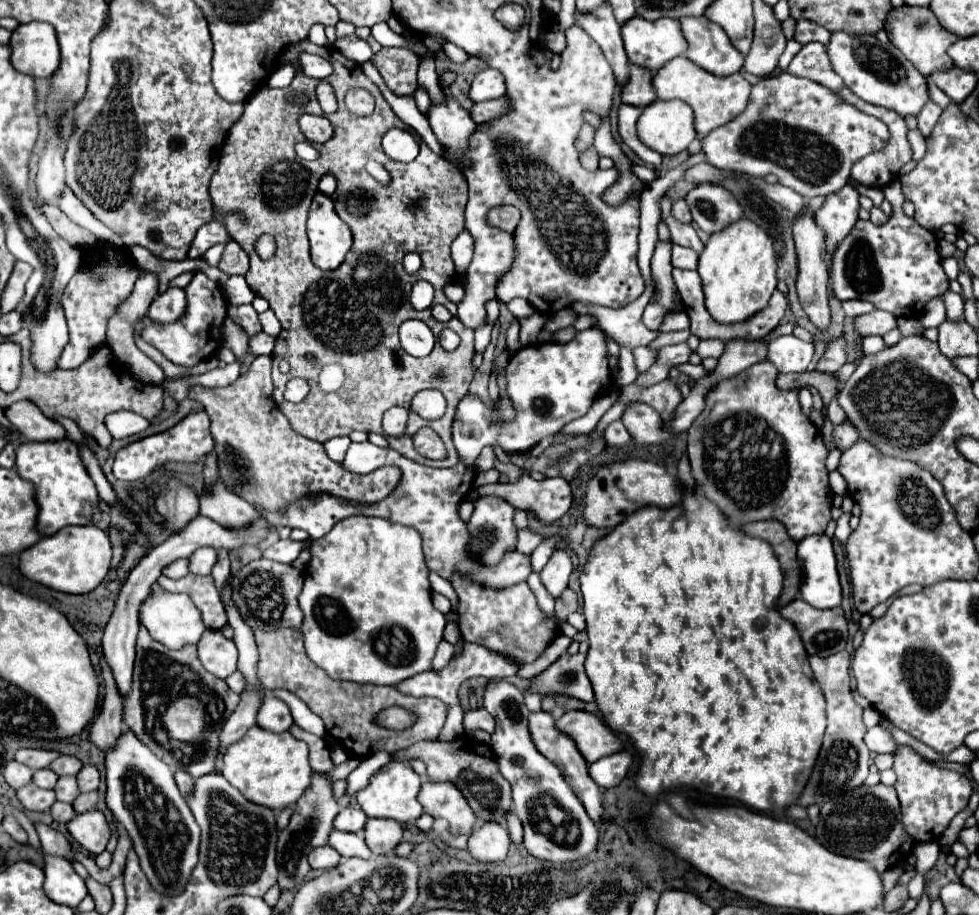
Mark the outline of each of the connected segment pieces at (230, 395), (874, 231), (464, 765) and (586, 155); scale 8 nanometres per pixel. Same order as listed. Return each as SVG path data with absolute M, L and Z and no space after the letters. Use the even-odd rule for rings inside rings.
M258 356L248 368L248 374L240 376L234 384L224 388L192 386L188 394L188 398L202 402L210 416L220 476L228 482L228 488L236 490L236 494L250 504L258 502L268 510L280 510L310 492L328 492L366 504L384 500L398 486L402 478L400 468L384 466L366 476L358 476L330 460L320 442L304 438L290 428L288 418L284 418L272 400L274 386L270 370L272 356Z
M898 178L882 190L886 200L892 204L892 216L882 226L876 226L870 220L858 220L852 232L836 246L830 262L832 290L838 300L860 298L872 302L878 310L896 316L918 316L928 300L949 289L949 279L942 270L942 258L938 254L938 238L902 212L904 194ZM918 248L922 248L922 252L918 252ZM882 264L888 264L884 276ZM880 284L886 290L896 292L880 292Z
M460 736L452 742L418 742L406 750L398 750L392 754L394 762L400 762L400 758L416 758L422 760L428 768L428 778L432 778L434 782L438 780L446 780L446 782L456 782L456 786L460 786L460 792L464 794L464 798L468 798L468 804L472 806L474 814L482 820L496 820L502 826L506 826L504 822L504 814L512 808L512 796L510 796L510 786L508 780L500 774L498 766L496 766L496 758L492 754L492 750L486 744L476 742L472 736Z
M590 146L590 148L586 148L582 154L580 154L580 162L582 162L582 166L586 168L586 170L596 170L598 168L598 152L594 150L594 146Z

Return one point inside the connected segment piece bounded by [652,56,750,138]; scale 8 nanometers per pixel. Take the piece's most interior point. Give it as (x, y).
(715, 100)

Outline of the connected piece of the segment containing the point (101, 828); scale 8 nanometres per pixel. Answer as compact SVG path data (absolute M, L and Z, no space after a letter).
M92 810L92 812L76 814L72 822L68 822L68 832L90 854L100 854L106 850L112 830L106 816L100 810Z

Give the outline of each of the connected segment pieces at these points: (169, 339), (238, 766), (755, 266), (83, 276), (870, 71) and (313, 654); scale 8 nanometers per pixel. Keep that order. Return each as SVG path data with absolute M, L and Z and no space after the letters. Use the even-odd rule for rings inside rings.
M194 276L190 284L185 288L186 298L188 298L188 312L180 322L174 324L154 324L144 320L144 330L142 338L158 348L170 362L178 366L196 366L202 358L216 354L222 342L222 320L226 318L226 298L222 294L222 288L212 282L210 278L204 276Z
M252 726L238 742L226 748L220 774L224 774L224 778L250 802L282 810L292 806L304 794L314 770L308 762L308 746L302 740L296 740L290 732L274 734L260 726Z
M742 218L726 226L720 234L712 234L704 252L700 254L698 274L704 286L706 308L720 324L744 322L762 308L766 308L772 292L776 290L776 256L772 240L760 226Z
M104 246L104 250L100 250L100 258L96 258L96 262L90 268L82 268L78 270L78 274L74 274L74 278L70 280L70 284L66 286L64 294L62 294L62 308L66 314L66 322L70 328L70 342L64 346L62 356L58 358L58 368L76 368L80 366L88 354L92 354L92 350L96 350L96 346L102 346L106 342L106 328L108 328L108 320L116 314L116 308L120 306L120 302L124 302L128 298L128 294L134 288L136 278L140 278L142 268L130 264L126 260L126 256L110 246ZM98 270L106 276L106 282L96 284L92 282L92 272Z
M832 32L826 48L834 72L862 100L896 110L900 116L918 116L922 106L928 102L926 76L922 76L892 42L880 42L872 34L852 36L848 32Z
M352 516L338 522L324 538L312 540L310 550L312 560L308 562L306 582L298 602L304 612L302 634L306 654L316 666L336 680L390 686L432 668L446 618L432 606L428 566L416 530L396 526L384 518Z

